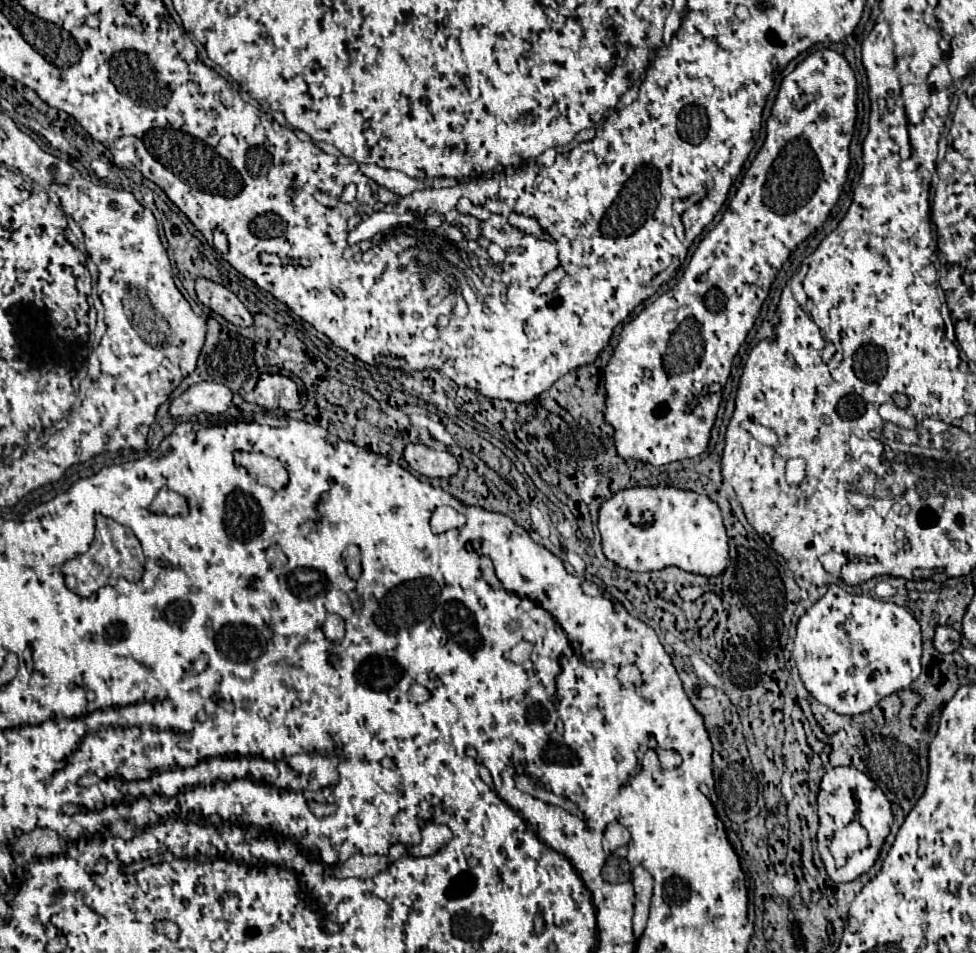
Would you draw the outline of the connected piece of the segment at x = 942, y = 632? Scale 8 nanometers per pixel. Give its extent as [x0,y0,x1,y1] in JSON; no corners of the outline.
[934,627,960,653]

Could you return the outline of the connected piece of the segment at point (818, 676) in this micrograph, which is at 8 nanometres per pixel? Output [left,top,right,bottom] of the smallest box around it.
[792,585,922,715]

